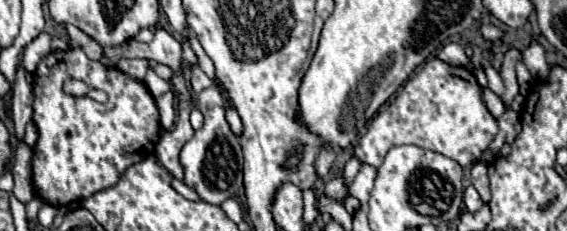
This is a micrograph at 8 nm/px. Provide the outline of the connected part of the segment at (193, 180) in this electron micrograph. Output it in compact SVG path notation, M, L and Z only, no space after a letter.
M214 86L197 95L197 108L204 116L204 126L194 132L194 138L190 138L180 152L180 162L184 166L184 184L194 188L204 202L222 204L226 198L234 196L242 186L244 158L240 138L230 130L226 120L224 98Z

